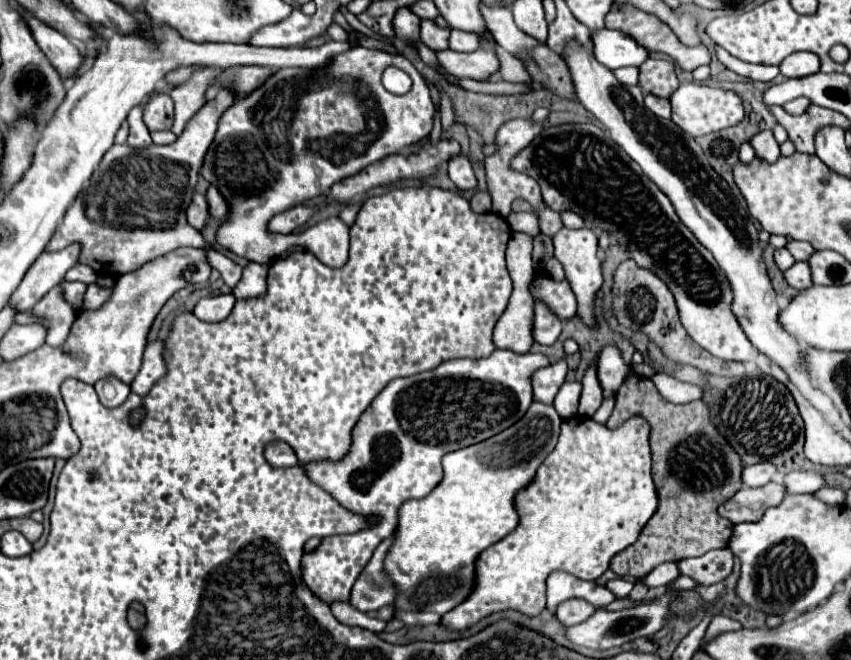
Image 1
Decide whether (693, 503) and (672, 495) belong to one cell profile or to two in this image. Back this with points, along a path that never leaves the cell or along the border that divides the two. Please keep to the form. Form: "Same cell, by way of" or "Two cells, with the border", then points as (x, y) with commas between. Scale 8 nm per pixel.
Same cell, by way of (683, 498)

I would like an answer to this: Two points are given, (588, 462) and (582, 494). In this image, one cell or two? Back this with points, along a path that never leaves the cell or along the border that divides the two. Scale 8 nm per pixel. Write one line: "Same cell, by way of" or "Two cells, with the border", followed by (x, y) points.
Same cell, by way of (593, 464), (591, 480), (579, 493)

